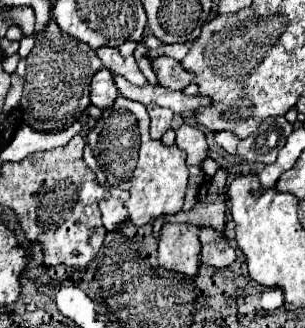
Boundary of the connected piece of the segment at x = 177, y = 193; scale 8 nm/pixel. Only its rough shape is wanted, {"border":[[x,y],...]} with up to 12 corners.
{"border":[[117,95],[87,131],[135,225],[181,209],[185,153]]}

